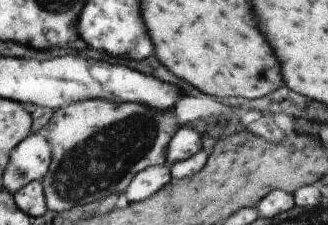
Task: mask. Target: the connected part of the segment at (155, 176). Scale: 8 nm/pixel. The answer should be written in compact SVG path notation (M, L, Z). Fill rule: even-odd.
M167 163L149 166L140 171L124 191L129 202L140 202L159 191L171 181L172 175Z

